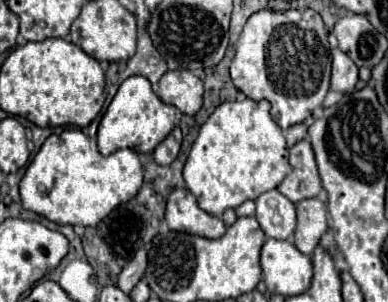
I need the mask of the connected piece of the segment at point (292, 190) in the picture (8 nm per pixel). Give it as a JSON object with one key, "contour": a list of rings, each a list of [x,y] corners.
{"contour":[[[301,140],[291,148],[289,164],[291,164],[291,172],[283,178],[277,190],[283,196],[287,196],[293,204],[317,196],[317,192],[321,190],[321,178],[317,172],[311,144],[307,140]]]}

